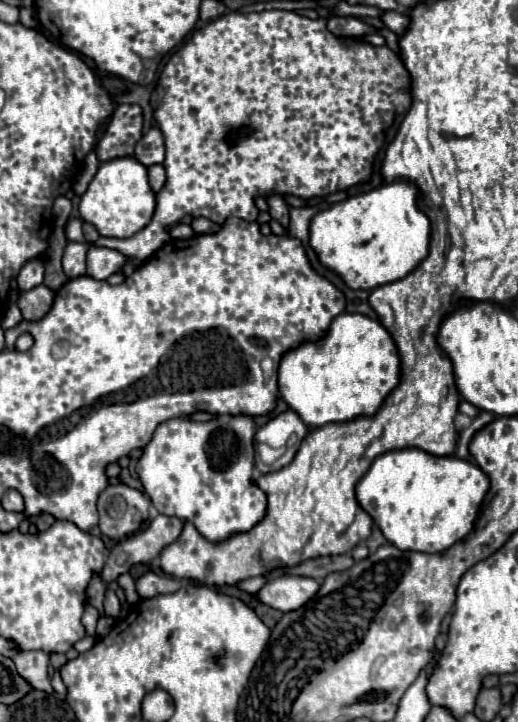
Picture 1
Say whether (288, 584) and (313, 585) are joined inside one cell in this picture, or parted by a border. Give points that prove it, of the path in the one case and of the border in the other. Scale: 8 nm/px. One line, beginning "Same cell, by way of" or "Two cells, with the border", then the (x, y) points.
Same cell, by way of (295, 582)

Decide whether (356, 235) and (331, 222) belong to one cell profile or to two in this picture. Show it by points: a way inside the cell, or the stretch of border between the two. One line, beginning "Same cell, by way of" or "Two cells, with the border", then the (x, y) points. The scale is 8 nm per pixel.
Same cell, by way of (332, 229)

